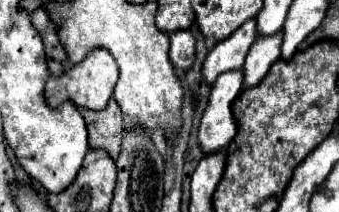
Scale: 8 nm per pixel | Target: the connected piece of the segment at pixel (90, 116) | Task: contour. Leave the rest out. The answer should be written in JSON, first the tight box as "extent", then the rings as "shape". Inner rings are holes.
{"extent":[79,98,123,160],"shape":[[[115,98],[109,100],[105,110],[89,110],[81,108],[79,110],[85,118],[87,132],[89,132],[89,146],[91,148],[103,148],[111,154],[115,160],[119,154],[119,144],[121,144],[121,132],[123,132],[123,118],[121,118],[121,108],[117,106]]]}

